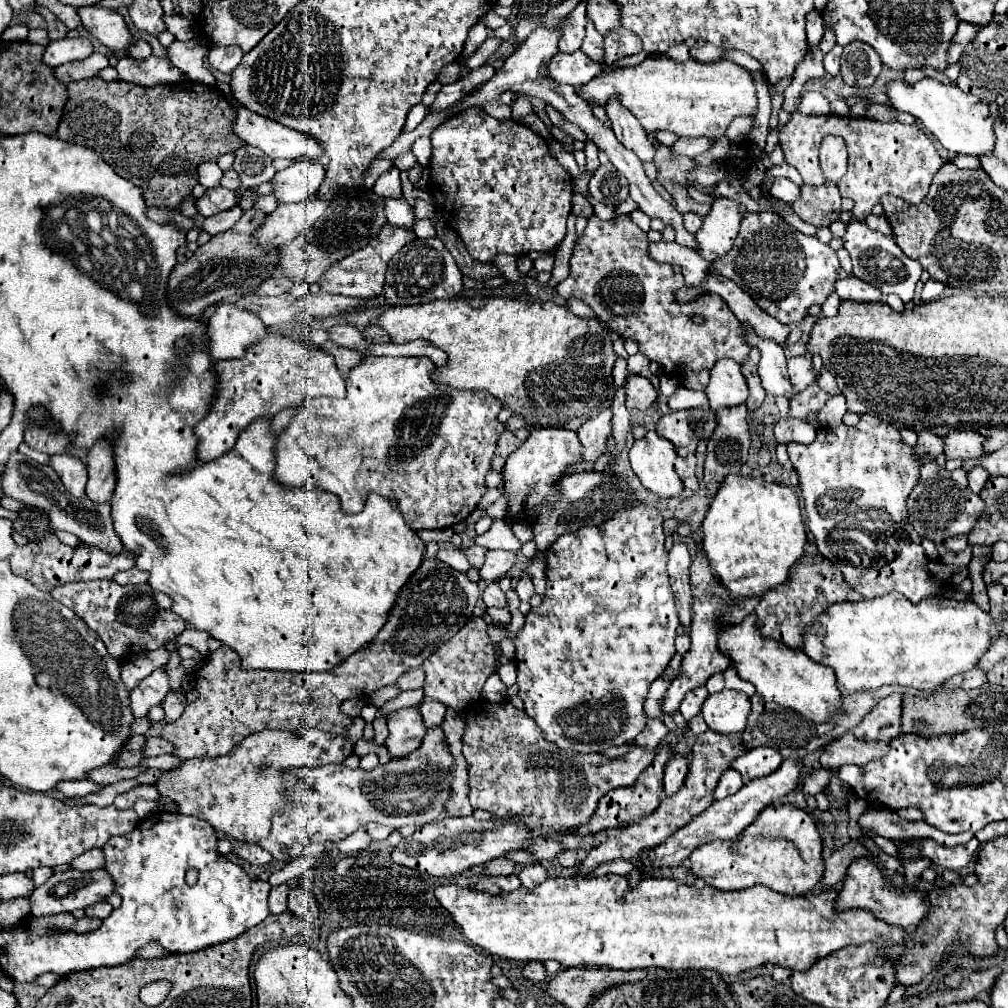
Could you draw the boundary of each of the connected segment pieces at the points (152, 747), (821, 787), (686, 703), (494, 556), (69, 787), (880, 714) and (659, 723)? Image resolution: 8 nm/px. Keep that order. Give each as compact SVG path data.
M150 737L146 741L146 747L144 747L144 755L146 757L156 757L156 755L164 755L164 753L170 753L174 751L174 743L166 741L164 737Z
M820 769L812 775L808 775L808 785L802 787L804 795L808 797L808 795L818 795L820 791L826 791L826 787L830 783L830 775L832 775L832 771L826 771L826 769Z
M706 687L692 689L692 691L690 691L690 693L684 697L684 701L680 703L680 713L684 715L684 719L686 719L686 721L690 721L692 717L696 717L696 715L700 713L702 703L706 701L706 697L708 697Z
M486 551L484 565L480 569L480 577L486 581L498 581L498 578L504 577L507 572L516 563L514 553L510 551Z
M86 781L86 783L62 783L62 787L58 787L66 797L86 797L92 793L98 793L100 789L104 789L104 785L94 783L94 781Z
M902 695L884 697L856 727L854 737L862 741L890 741L900 733L900 715L902 715Z
M648 719L648 725L646 725L646 729L638 735L638 739L636 739L636 743L638 745L642 745L642 747L656 747L660 741L662 741L662 737L668 733L668 727L666 727L666 723L662 721L662 719Z

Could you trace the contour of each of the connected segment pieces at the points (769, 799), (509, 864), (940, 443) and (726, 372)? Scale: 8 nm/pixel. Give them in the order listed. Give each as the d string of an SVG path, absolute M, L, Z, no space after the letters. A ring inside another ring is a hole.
M784 759L782 767L778 767L778 771L774 771L772 775L752 779L752 781L744 783L740 791L736 791L736 793L732 793L732 795L728 795L720 801L716 799L706 811L702 811L702 815L692 817L690 823L686 823L684 827L674 831L662 845L650 849L646 861L652 867L682 865L682 861L688 859L688 855L700 845L704 845L708 841L716 841L716 839L734 839L734 837L738 837L744 831L744 827L750 825L758 817L758 813L762 809L766 809L774 801L790 795L798 787L798 777L800 777L802 767L804 767L802 759Z
M496 859L496 861L490 861L490 863L486 863L486 867L484 867L484 873L500 873L500 875L510 875L510 873L514 873L514 867L516 867L516 863L514 861L510 861L510 859Z
M920 433L920 435L918 435L916 449L918 449L920 457L924 457L924 455L936 457L936 455L944 453L944 439L942 439L942 437L936 437L936 435L932 435L932 433Z
M720 359L710 369L710 383L706 385L704 391L714 411L742 405L748 399L748 385L746 377L742 375L740 363L730 359Z

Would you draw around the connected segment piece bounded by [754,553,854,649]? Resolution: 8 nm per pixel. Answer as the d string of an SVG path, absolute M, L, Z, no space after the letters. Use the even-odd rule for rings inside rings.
M804 553L802 559L790 567L786 583L762 595L762 601L754 613L758 617L758 629L766 639L774 639L792 649L802 649L804 635L808 633L812 621L826 613L832 605L848 601L848 595L854 593L854 589L844 581L842 571L820 571L818 567L822 563L826 563L822 555Z

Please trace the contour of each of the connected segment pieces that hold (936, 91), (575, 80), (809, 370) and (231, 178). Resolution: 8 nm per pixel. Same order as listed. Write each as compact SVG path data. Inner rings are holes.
M930 77L920 79L916 85L908 85L906 81L892 81L886 95L898 111L914 115L950 153L990 155L994 151L994 119L990 115L988 103L980 97L968 95L956 85L944 85Z
M584 51L574 53L556 53L548 65L548 77L554 83L568 83L574 87L586 85L590 79L598 77L602 73L602 65L594 63Z
M808 355L788 359L788 373L790 373L790 381L794 383L796 391L802 391L802 389L806 389L808 385L812 385L816 381L812 359Z
M228 169L228 171L224 173L224 177L222 177L220 185L222 185L222 187L226 187L226 189L236 191L236 189L240 187L240 177L238 177L238 173L236 173L234 169Z

